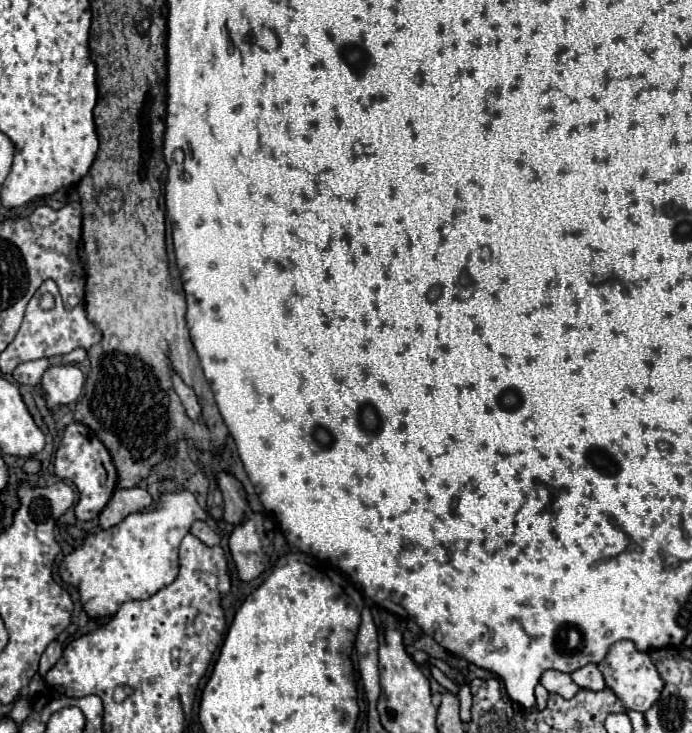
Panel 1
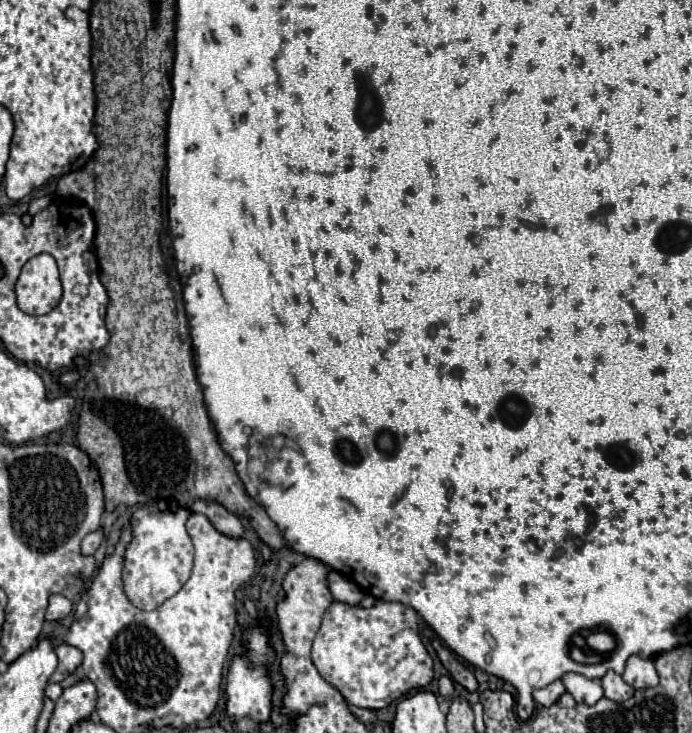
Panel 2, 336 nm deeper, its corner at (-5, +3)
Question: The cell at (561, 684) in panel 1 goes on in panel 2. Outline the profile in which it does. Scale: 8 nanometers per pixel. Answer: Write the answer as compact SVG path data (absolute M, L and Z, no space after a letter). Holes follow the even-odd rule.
M574 672L564 674L562 684L574 696L574 700L582 702L582 704L596 704L596 700L600 700L604 696L604 690L598 680L590 680L590 678L574 674Z

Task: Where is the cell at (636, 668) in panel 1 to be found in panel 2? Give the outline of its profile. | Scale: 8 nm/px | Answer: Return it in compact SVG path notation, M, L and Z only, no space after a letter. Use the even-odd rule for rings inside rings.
M630 656L626 662L626 670L622 674L624 682L634 688L654 688L658 684L658 674L652 660L644 660L640 656Z

